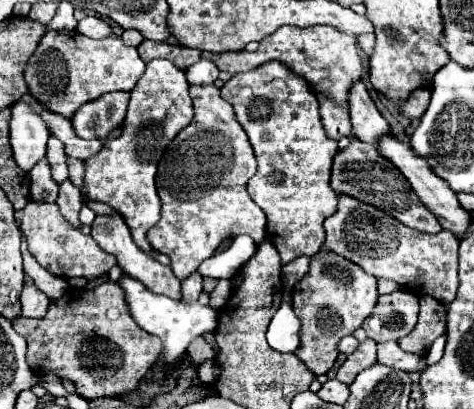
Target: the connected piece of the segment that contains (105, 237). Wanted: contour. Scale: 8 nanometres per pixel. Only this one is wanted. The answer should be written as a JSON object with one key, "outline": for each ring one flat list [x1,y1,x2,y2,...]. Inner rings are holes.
{"outline":[[111,214,111,216,97,216,91,224,91,236,95,238,95,242,99,242,99,246,113,254,117,258,117,264,121,266,121,270,125,274,129,274,131,278,143,282,151,292,155,294,163,294,163,296,169,296,173,300,179,300,181,298,181,282,177,280,177,276,171,272,171,268,163,266,161,262,153,260,151,256,147,256,143,250,137,248,137,244,133,242,131,234,129,234,129,228,125,224,125,220,119,216,119,214]]}

